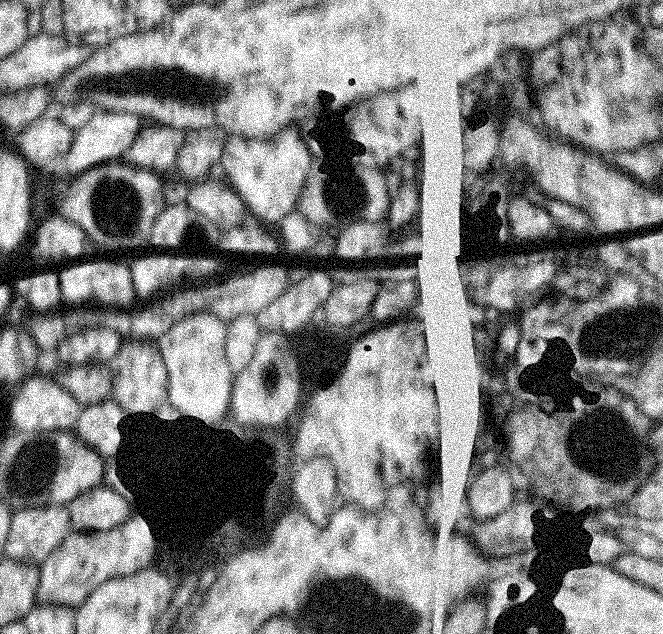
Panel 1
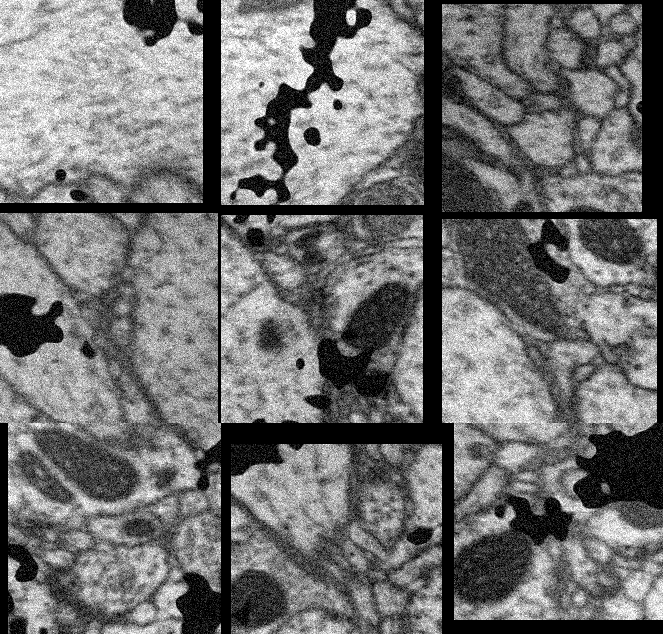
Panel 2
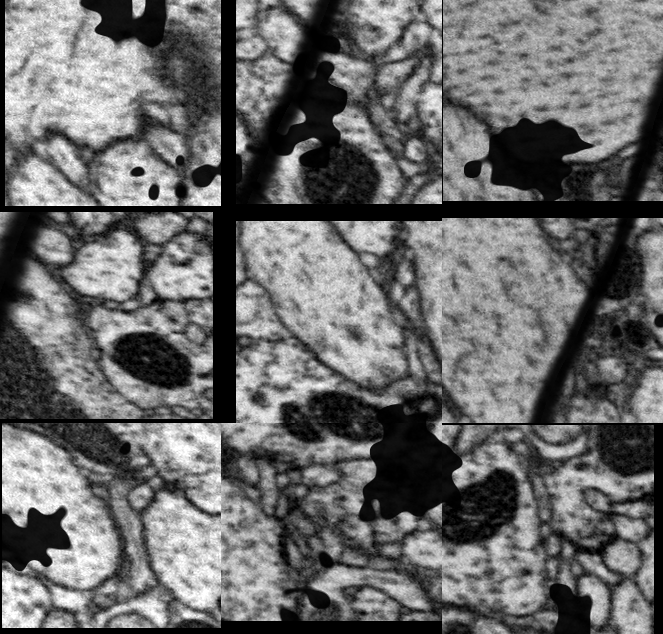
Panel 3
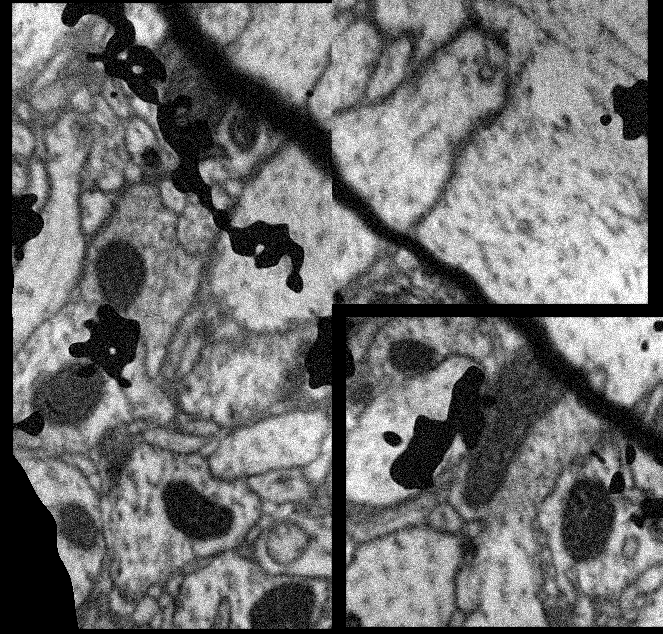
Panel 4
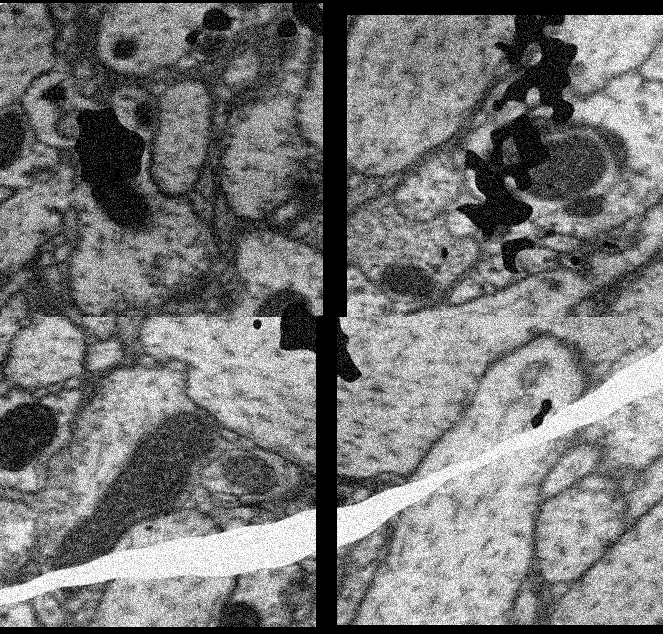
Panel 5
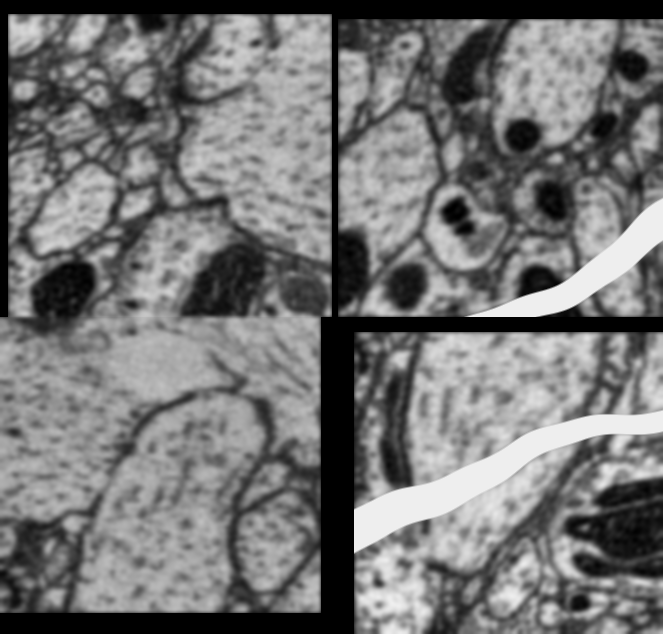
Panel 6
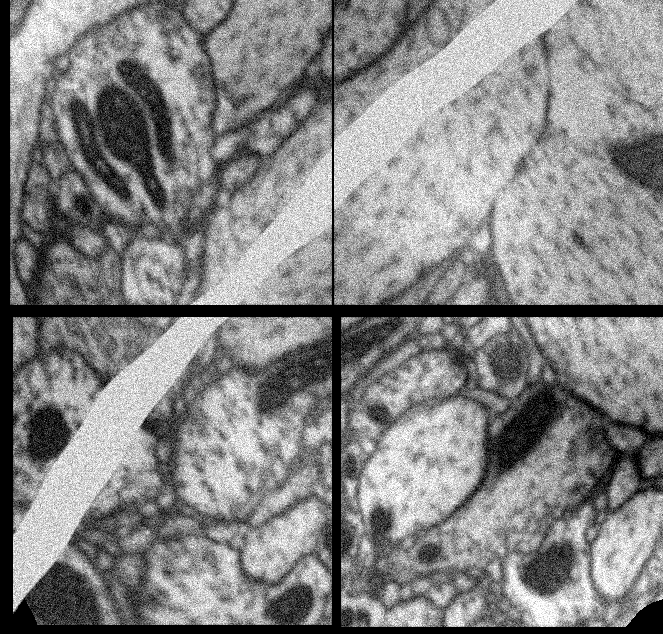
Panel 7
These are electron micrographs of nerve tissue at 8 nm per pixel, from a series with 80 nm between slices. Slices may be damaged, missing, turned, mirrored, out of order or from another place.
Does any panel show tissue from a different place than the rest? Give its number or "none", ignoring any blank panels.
1

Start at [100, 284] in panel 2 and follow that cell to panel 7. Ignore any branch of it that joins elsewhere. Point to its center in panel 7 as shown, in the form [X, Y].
[369, 15]

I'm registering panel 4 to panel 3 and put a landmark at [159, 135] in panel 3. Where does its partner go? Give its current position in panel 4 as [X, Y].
[387, 79]

